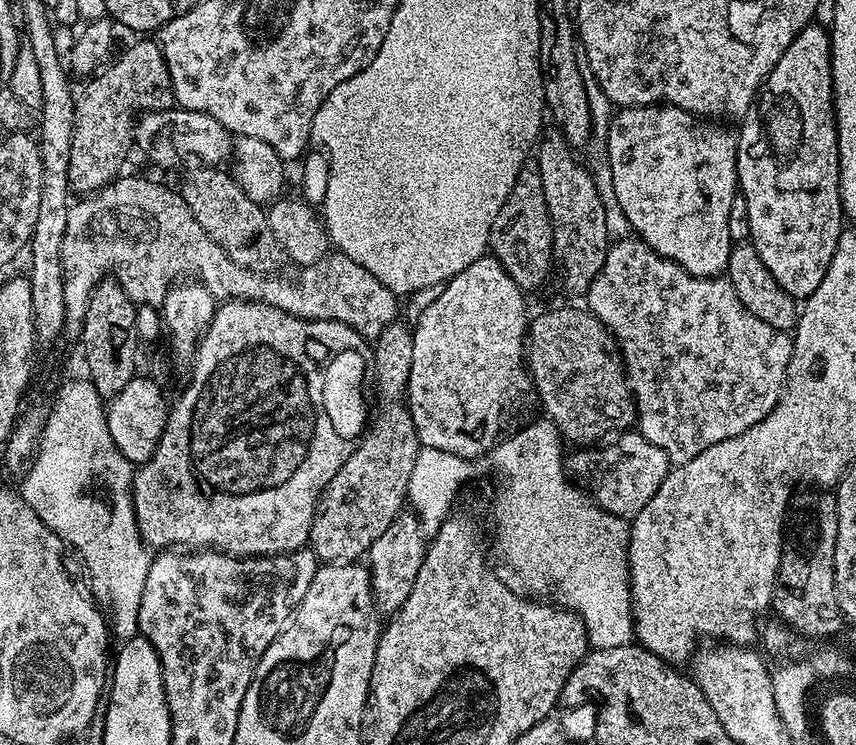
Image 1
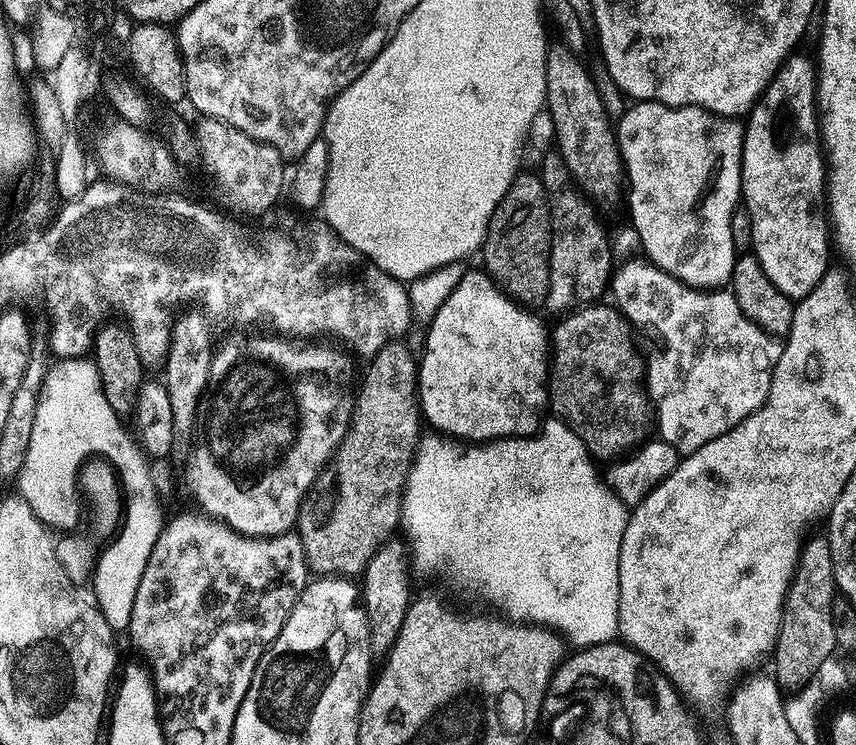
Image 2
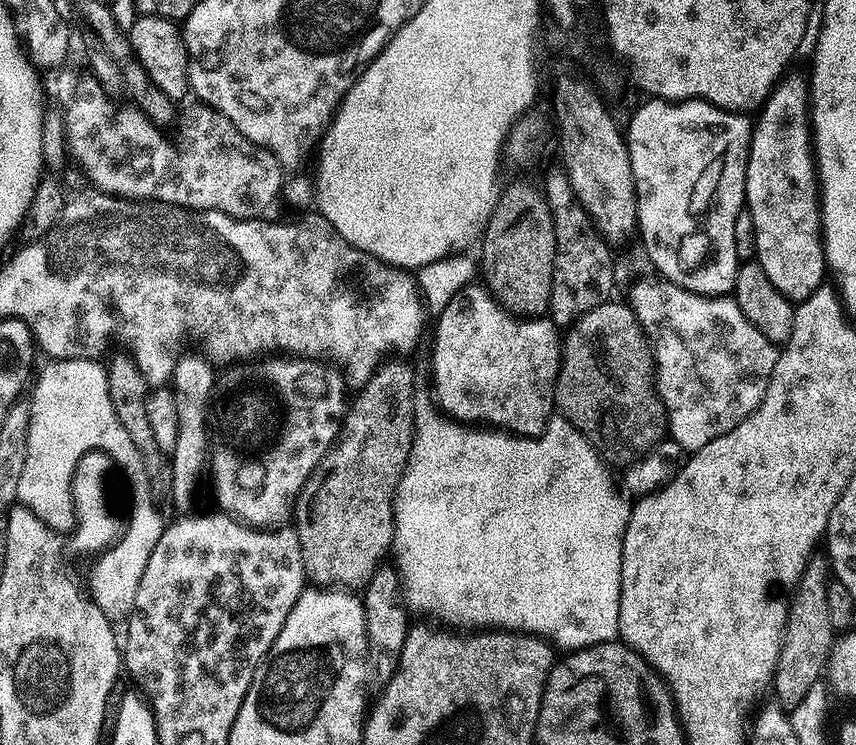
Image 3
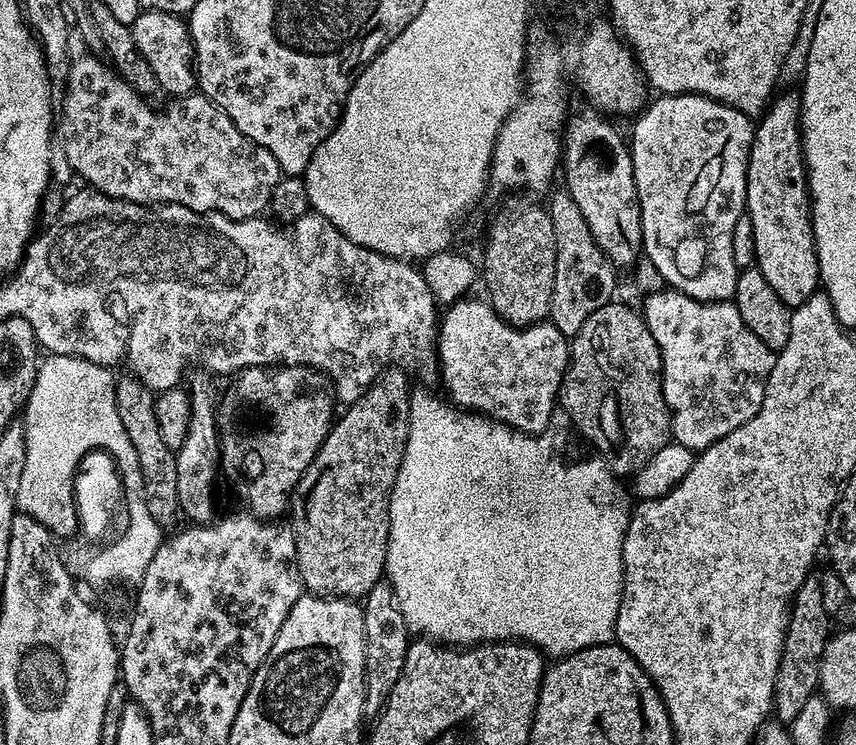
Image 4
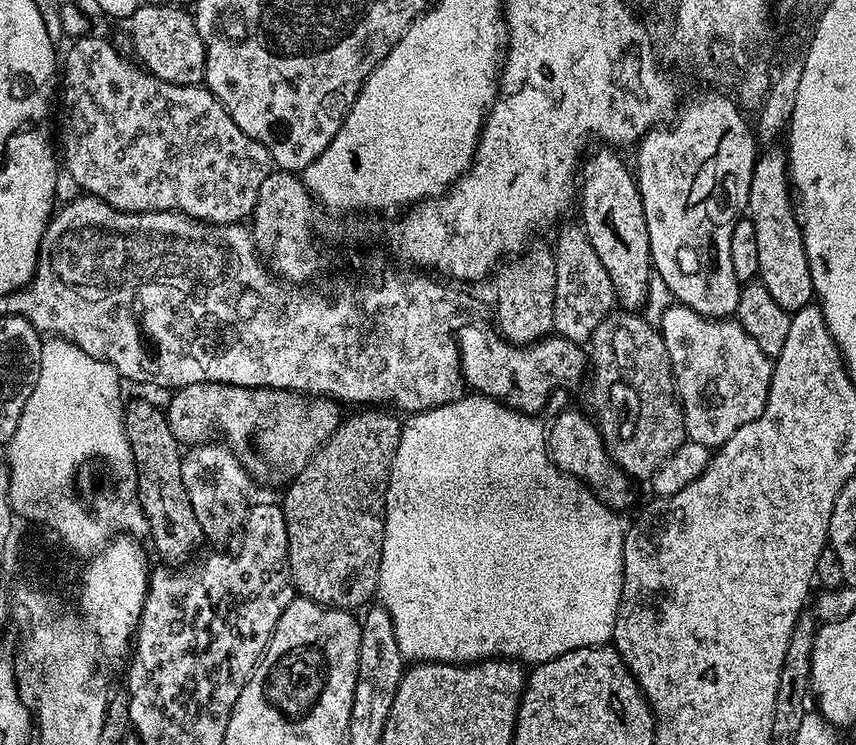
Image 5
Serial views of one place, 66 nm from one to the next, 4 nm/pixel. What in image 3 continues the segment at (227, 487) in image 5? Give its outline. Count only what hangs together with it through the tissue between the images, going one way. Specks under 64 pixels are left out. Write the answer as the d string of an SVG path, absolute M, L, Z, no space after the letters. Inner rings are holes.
M181 351L172 371L170 387L178 414L178 438L170 454L172 460L172 504L177 513L193 511L192 495L196 492L198 476L206 464L206 453L210 448L210 401L216 387L217 373L212 372L213 361L203 351Z

